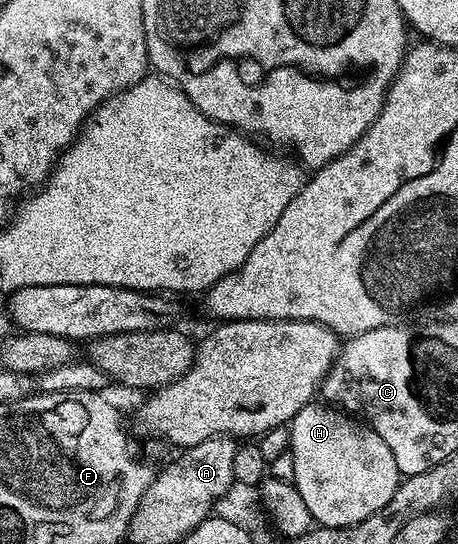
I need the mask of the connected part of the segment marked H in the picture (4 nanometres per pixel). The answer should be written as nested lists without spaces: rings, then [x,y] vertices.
[[[323,401],[306,403],[291,418],[291,475],[312,520],[321,527],[348,527],[389,505],[401,476],[389,445],[372,427]]]

